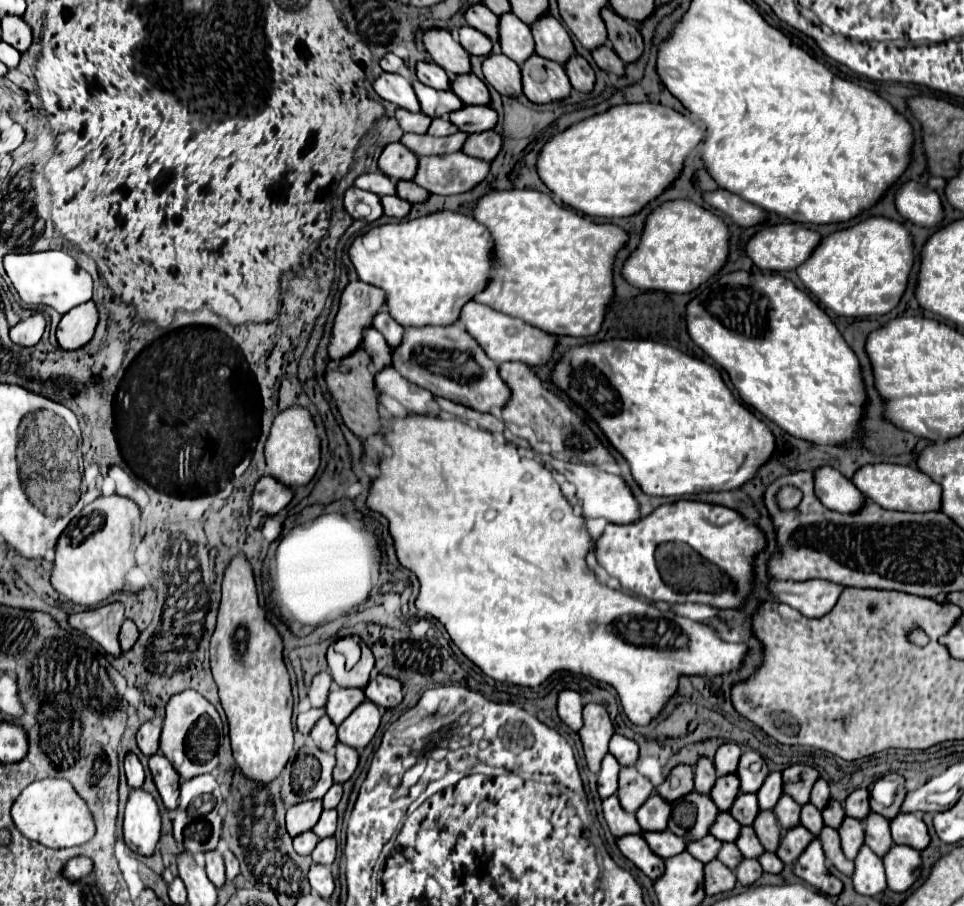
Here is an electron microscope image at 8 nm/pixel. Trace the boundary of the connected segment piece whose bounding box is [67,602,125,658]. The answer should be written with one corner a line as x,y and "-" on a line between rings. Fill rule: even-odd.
121,602
105,604
95,610
69,614
67,620
69,620
71,628
75,628
75,630
87,634
91,640
99,642
99,646
113,658
119,658
123,654
123,650
119,646
119,630
125,620

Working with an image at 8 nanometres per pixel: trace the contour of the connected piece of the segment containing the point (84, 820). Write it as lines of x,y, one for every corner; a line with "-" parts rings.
45,778
29,784
15,800
11,810
13,822
27,838
49,848
69,848
89,842
95,836
95,820
83,798
75,792
71,782
63,778

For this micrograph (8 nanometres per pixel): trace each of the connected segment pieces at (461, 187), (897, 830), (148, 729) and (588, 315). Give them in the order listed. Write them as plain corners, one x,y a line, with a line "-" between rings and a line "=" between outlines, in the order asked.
455,152
451,156
423,156
419,160
415,184
431,194
451,196
473,190
487,178
489,170
489,162
471,158
463,152
=
899,814
895,820
891,820
891,834
895,844
905,844
915,850
925,850
931,842
929,830
921,816
917,814
=
145,722
137,732
137,744
145,756
153,756
159,750
161,726
153,722
=
537,190
491,192
479,200
473,216
489,228
495,240
493,278
489,288
475,298
477,302
559,336
589,338
601,330
615,296
613,274
617,252
629,242
629,234
623,228
609,222
591,222
573,208
561,206
549,194

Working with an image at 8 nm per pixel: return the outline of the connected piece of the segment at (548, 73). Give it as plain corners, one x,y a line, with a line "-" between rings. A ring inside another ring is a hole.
533,54
523,66
523,92
533,104
549,104
571,94
571,82
563,66

